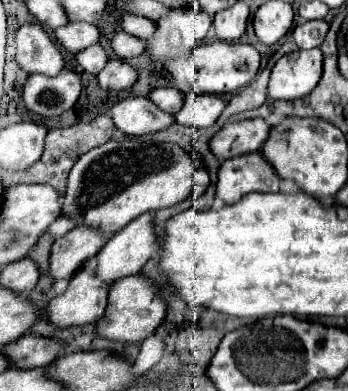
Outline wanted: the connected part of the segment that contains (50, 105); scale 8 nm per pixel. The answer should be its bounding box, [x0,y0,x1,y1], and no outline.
[24,70,82,116]

